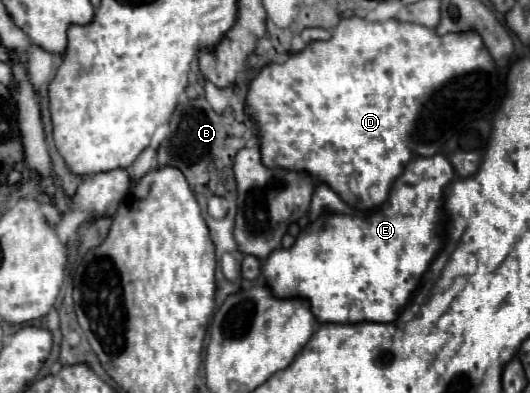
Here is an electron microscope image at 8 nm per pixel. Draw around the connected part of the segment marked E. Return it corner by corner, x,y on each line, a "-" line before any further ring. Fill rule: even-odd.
416,157
394,181
388,199
372,211
350,209
328,185
318,185
312,195
308,227
290,249
272,251
262,263
264,285
276,299
308,299
318,323
392,323
442,247
442,193
452,179
454,169
446,157

